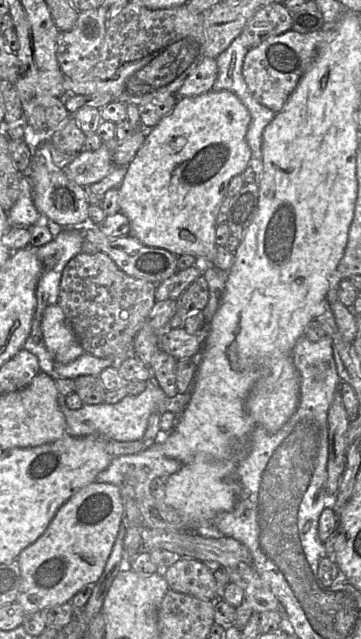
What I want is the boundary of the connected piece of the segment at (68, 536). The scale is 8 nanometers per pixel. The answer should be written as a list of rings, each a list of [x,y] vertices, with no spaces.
[[[92,482],[73,494],[56,512],[45,532],[18,556],[21,585],[16,602],[25,613],[71,602],[85,585],[101,577],[123,518],[119,488]]]

